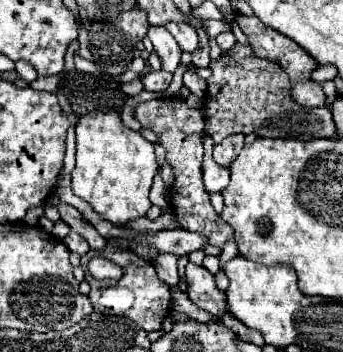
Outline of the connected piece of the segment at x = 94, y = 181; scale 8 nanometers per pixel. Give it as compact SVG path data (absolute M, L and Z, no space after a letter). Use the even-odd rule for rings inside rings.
M89 111L81 115L75 133L77 165L71 173L73 191L113 225L125 225L135 217L143 217L151 207L149 189L159 169L153 143L125 127L117 111Z

